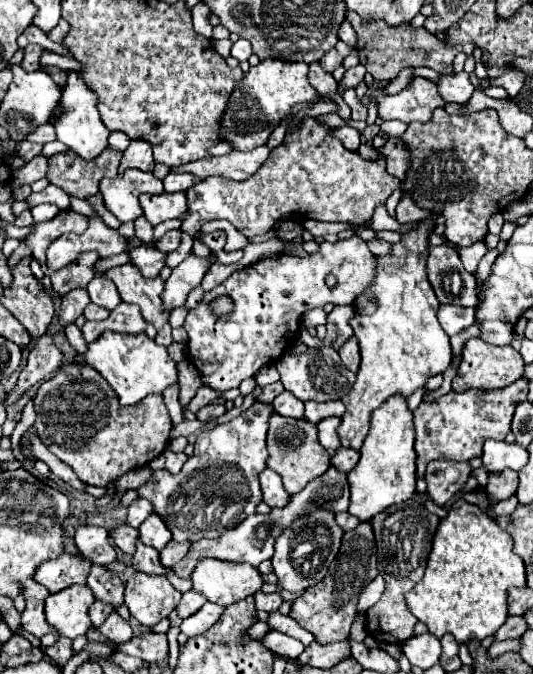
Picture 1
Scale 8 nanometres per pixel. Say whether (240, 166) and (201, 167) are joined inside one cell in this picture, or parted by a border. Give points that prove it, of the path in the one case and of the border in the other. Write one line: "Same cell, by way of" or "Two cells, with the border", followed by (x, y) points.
Same cell, by way of (218, 168)

